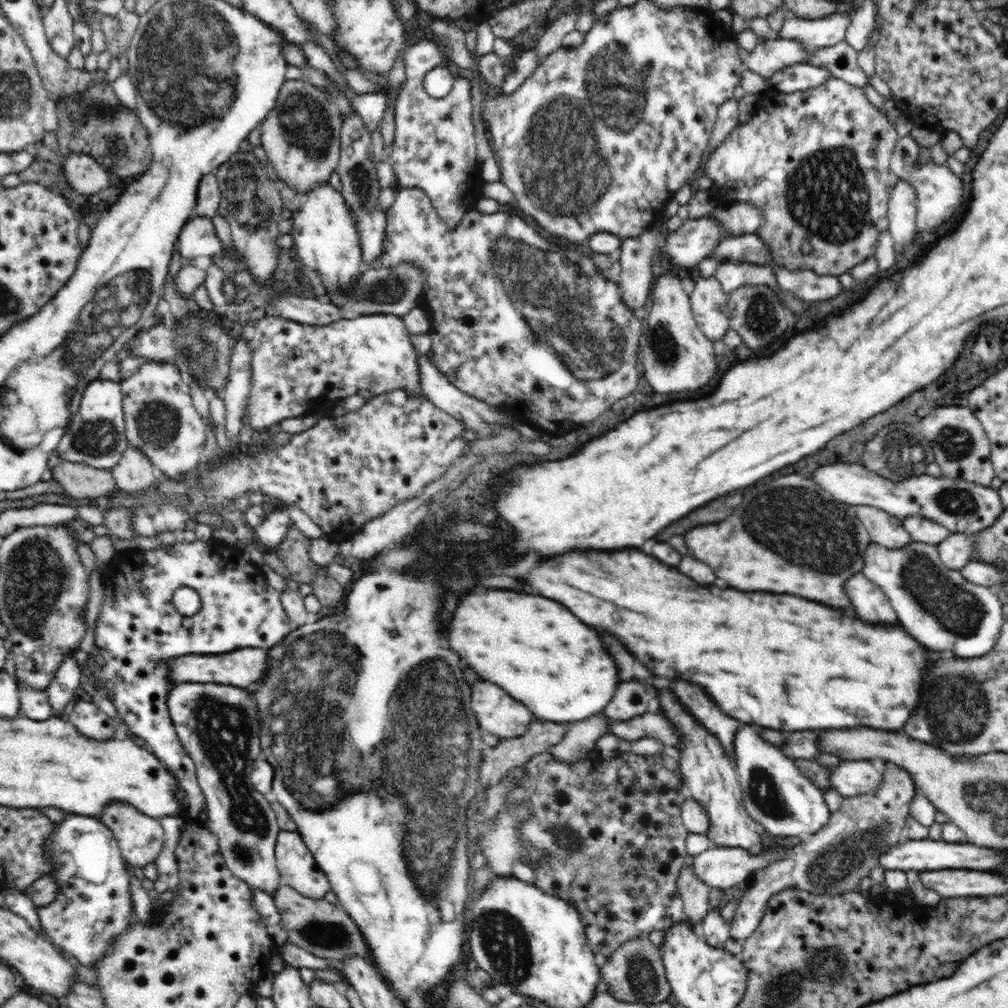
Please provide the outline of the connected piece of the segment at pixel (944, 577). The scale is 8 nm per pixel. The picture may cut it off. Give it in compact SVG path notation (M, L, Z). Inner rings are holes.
M910 541L906 546L888 549L878 543L868 543L863 552L863 575L876 583L889 598L897 620L926 648L930 650L952 650L960 658L978 658L995 647L1000 636L1005 616L1002 601L993 588L968 581L960 571L952 570L940 559L939 546Z

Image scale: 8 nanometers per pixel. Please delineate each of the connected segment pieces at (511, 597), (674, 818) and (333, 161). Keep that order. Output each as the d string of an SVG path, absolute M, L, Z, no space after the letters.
M490 590L486 594L466 596L456 606L454 624L450 624L448 646L456 650L478 672L480 678L504 688L512 698L526 704L539 721L565 725L602 712L618 690L620 678L612 656L604 650L596 630L580 622L568 608L556 600L508 590Z
M624 750L618 756L615 754L609 760L600 758L598 762L586 759L560 762L552 753L546 751L534 755L523 765L521 764L519 767L514 767L505 772L503 778L518 778L520 780L520 788L516 788L516 792L510 792L506 796L505 806L510 808L510 806L516 806L516 804L527 804L527 807L531 810L531 817L519 826L519 836L521 836L523 844L533 846L533 848L543 852L543 857L536 861L536 864L531 868L536 879L535 886L547 894L562 898L567 904L577 909L580 919L582 919L588 945L594 951L594 954L602 954L607 959L622 944L630 942L638 936L648 936L652 931L665 931L672 926L676 926L676 923L686 921L686 914L683 913L683 901L679 896L677 886L680 869L683 868L684 858L687 855L685 840L690 833L684 826L681 817L681 806L686 800L681 791L684 784L680 774L676 774L664 766L660 755L644 756L634 754L630 750Z
M286 79L274 108L258 126L266 162L272 163L280 182L299 194L308 194L319 184L328 183L338 166L342 117L338 107L326 98L328 95L312 84Z

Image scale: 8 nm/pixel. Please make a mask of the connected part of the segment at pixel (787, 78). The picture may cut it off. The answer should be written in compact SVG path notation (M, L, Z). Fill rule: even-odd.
M798 63L783 68L764 80L767 86L775 86L780 92L790 94L816 88L832 77L832 73L824 67Z

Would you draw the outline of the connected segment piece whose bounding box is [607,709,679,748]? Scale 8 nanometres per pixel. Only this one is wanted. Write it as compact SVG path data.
M661 710L646 712L627 721L607 719L607 727L622 742L634 742L640 738L654 738L664 746L679 748L679 736Z

